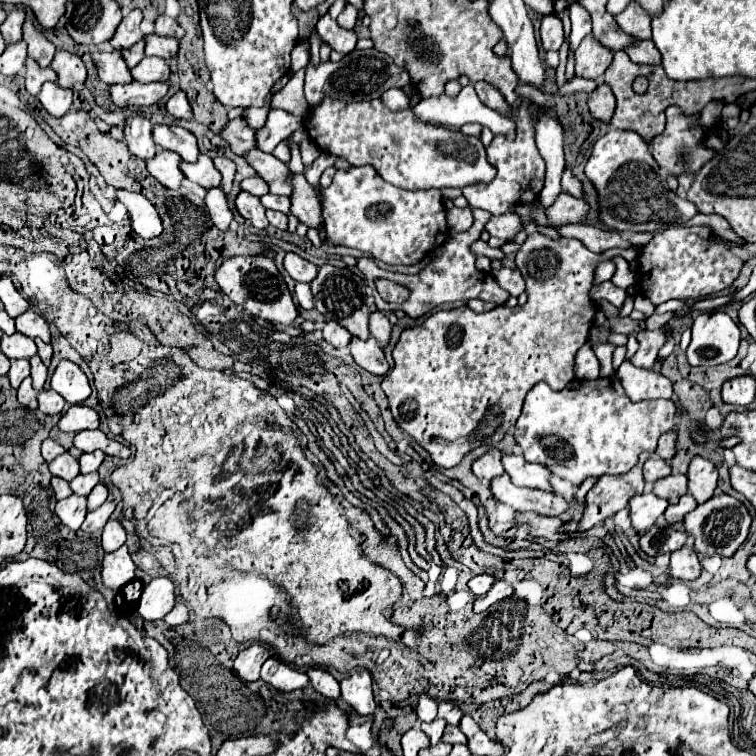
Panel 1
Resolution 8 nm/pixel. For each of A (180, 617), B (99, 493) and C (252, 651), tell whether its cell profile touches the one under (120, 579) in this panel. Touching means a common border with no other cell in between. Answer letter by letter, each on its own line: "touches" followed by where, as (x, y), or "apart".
A: apart
B: apart
C: apart

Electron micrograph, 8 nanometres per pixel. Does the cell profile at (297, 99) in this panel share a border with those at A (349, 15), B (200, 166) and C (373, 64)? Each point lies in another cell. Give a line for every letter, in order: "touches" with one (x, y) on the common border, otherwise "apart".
A: apart
B: apart
C: touches (304, 89)

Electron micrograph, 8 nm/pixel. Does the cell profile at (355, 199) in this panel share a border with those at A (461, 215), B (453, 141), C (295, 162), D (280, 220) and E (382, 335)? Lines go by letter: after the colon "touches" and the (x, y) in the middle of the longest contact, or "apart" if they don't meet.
A: touches (447, 220)
B: touches (394, 184)
C: apart
D: apart
E: apart

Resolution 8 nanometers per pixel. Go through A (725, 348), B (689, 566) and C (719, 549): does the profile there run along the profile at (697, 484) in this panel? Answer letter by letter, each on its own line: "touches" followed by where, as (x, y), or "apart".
A: apart
B: apart
C: touches (708, 499)

